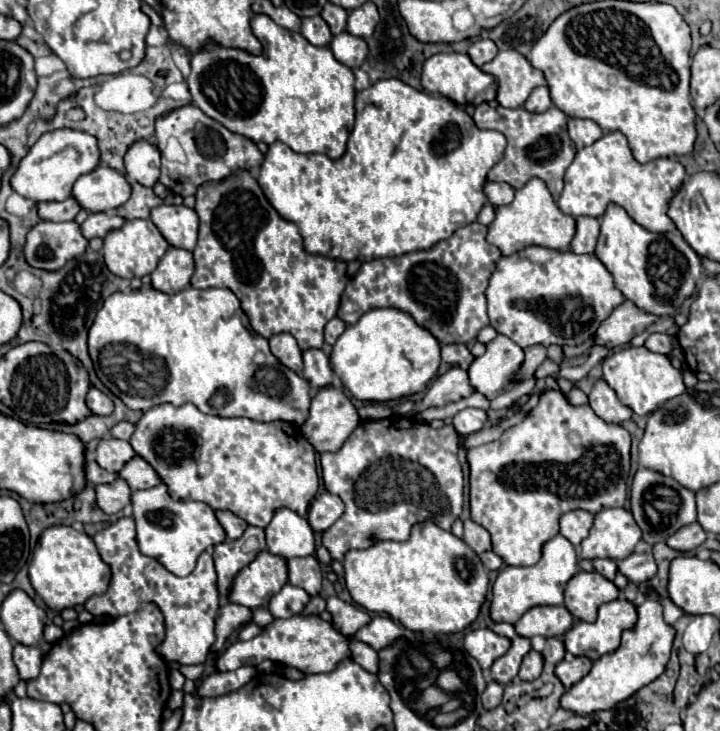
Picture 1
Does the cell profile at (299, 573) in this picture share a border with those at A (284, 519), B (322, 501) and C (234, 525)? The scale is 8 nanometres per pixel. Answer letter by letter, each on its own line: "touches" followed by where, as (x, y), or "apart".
A: touches (298, 556)
B: apart
C: apart

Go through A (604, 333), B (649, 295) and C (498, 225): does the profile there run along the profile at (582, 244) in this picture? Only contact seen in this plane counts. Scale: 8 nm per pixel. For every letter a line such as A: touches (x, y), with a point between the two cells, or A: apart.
A: apart
B: touches (598, 235)
C: touches (574, 234)

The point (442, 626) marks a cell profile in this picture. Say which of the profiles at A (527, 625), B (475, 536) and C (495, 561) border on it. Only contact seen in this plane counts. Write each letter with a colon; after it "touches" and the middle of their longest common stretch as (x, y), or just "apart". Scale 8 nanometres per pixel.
A: apart
B: touches (469, 546)
C: touches (482, 563)

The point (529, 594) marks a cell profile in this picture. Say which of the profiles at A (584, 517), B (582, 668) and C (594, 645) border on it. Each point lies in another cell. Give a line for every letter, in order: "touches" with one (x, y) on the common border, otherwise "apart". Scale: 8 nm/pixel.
A: touches (567, 539)
B: apart
C: apart

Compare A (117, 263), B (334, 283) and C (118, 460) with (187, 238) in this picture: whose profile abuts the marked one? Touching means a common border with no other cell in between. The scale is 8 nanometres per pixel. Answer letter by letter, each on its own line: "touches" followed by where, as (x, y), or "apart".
A: touches (159, 232)
B: touches (198, 228)
C: apart

